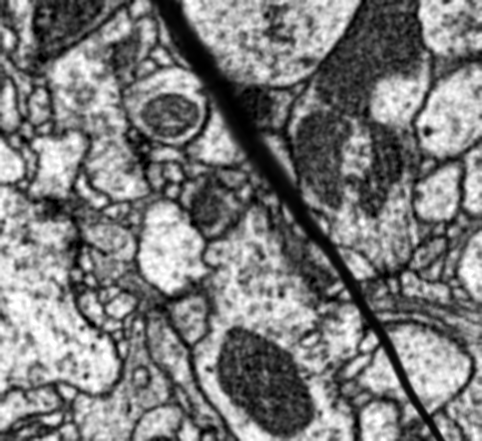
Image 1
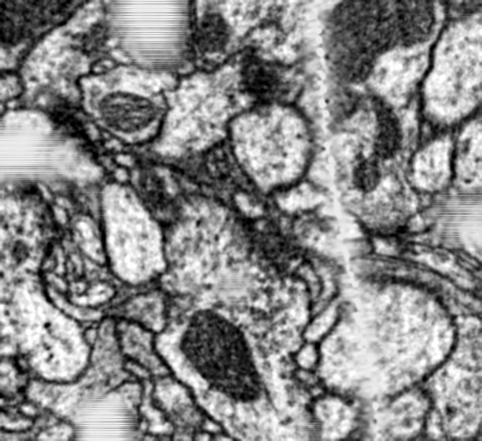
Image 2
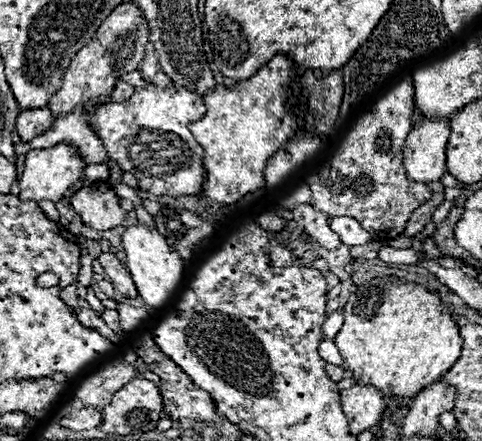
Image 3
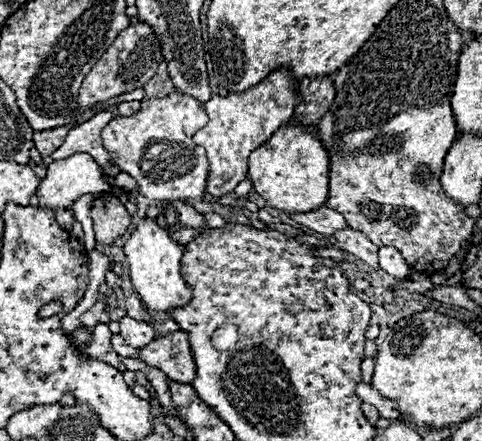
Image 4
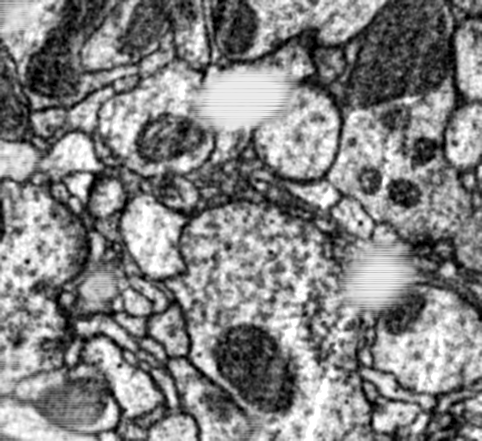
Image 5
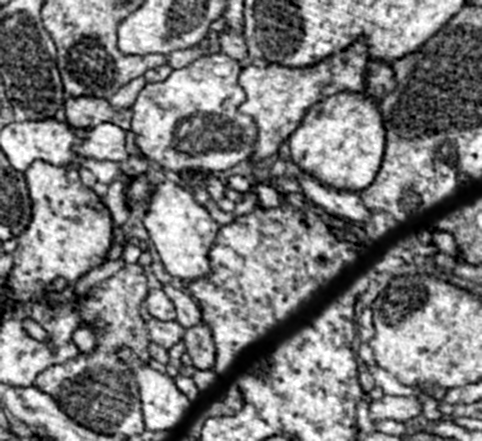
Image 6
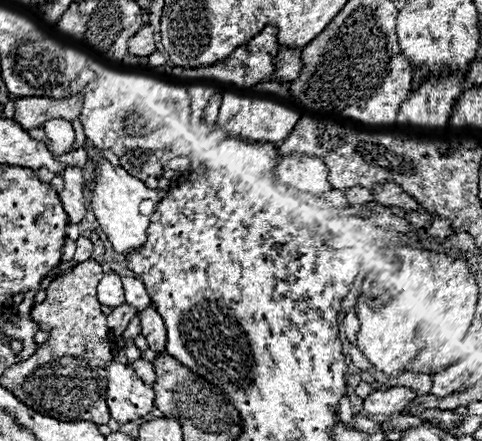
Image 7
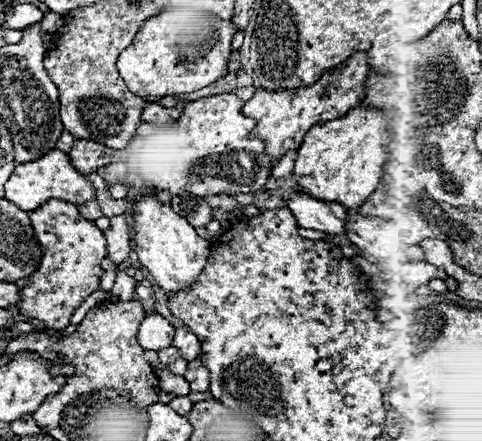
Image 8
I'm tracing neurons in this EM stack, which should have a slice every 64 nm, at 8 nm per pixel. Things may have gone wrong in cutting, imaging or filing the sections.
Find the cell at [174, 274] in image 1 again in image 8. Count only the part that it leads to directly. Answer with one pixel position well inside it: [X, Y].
[166, 244]

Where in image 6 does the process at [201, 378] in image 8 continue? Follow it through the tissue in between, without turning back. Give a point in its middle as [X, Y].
[200, 346]

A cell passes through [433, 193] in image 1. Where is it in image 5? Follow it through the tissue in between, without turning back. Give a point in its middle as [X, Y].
[466, 134]

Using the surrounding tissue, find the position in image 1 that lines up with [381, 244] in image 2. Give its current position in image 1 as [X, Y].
[391, 284]

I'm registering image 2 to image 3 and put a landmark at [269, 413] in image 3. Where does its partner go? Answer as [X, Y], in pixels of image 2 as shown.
[245, 411]

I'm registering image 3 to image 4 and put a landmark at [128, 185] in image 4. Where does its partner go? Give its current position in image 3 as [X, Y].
[117, 178]

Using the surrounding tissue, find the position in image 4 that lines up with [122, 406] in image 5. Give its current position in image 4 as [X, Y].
[122, 436]

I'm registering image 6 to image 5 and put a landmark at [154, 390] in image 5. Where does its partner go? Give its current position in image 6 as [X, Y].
[177, 397]

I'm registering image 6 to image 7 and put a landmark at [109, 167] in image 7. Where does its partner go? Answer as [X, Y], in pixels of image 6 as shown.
[161, 177]

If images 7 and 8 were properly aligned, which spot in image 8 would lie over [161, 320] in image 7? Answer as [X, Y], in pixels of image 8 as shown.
[207, 368]

